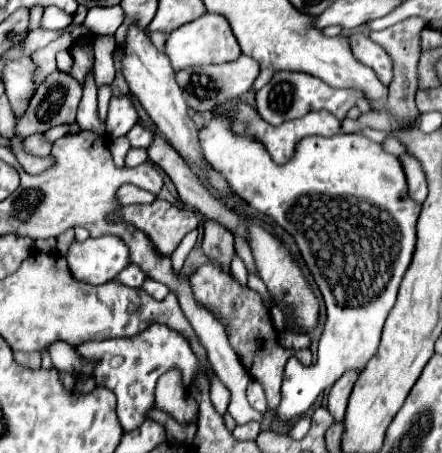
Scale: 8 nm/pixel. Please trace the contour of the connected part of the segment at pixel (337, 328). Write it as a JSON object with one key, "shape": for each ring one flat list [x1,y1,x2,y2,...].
{"shape":[[218,117,202,127,200,145,208,163,228,177,232,189,254,211,272,217,284,231,294,237,326,303,328,319,318,343,316,363,304,366,292,356,285,365,282,401,274,411,274,419,280,425,290,425,294,419,302,417,314,405,318,395,336,383,348,369,362,371,364,365,374,357,384,321,394,307,400,281,412,261,416,247,416,221,422,207,408,195,400,159,386,153,380,143,370,141,362,133,304,137,304,141,296,145,292,159,286,165,276,165,268,157,264,145,250,137,234,135,228,121]]}

